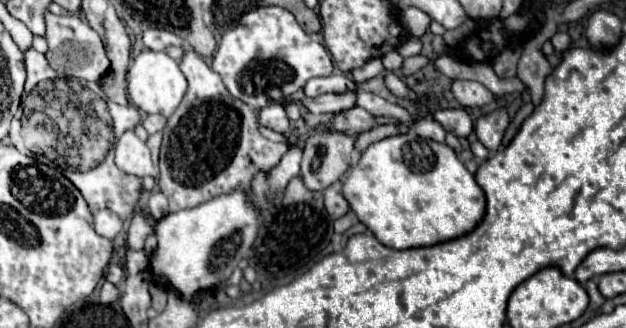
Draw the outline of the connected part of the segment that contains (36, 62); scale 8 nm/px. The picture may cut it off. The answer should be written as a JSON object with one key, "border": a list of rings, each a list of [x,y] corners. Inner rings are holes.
{"border":[[[35,50],[25,52],[25,64],[27,64],[27,82],[25,92],[31,92],[41,80],[55,78],[55,70],[49,66],[47,58]]]}

